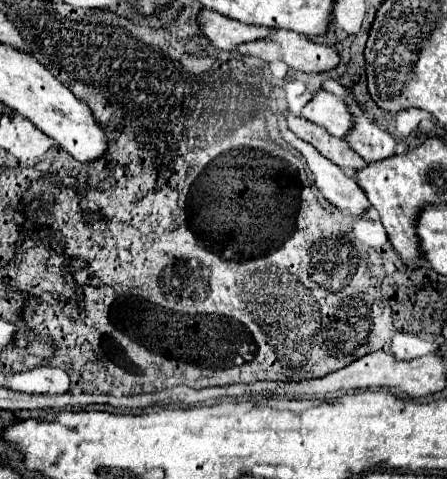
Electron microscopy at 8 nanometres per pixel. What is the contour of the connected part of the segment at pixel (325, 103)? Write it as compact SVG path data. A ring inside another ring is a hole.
M317 91L313 101L301 109L301 117L327 129L333 137L345 139L353 129L353 115L349 107L329 91Z

